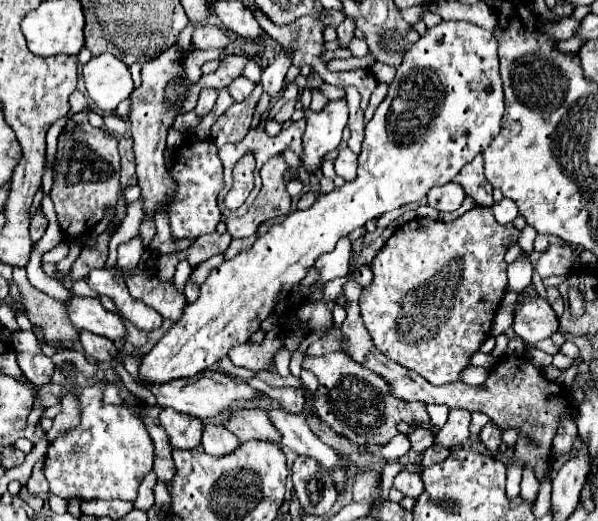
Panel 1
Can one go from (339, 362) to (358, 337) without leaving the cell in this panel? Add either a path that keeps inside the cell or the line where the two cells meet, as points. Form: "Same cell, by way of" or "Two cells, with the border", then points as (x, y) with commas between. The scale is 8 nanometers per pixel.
Two cells, with the border (341, 351), (346, 353), (353, 361), (360, 363), (363, 367), (373, 371), (373, 373), (379, 374), (379, 377), (382, 377), (387, 382), (389, 388)

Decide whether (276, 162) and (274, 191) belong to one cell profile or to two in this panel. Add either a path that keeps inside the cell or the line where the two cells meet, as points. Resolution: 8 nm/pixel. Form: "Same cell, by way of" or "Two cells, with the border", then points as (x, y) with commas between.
Same cell, by way of (275, 177)

